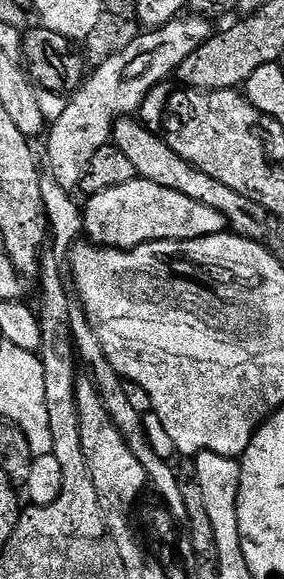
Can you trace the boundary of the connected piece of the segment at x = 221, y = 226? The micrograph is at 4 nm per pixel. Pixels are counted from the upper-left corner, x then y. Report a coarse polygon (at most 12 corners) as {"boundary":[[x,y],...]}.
{"boundary":[[136,179],[86,198],[94,244],[228,232],[221,211]]}

